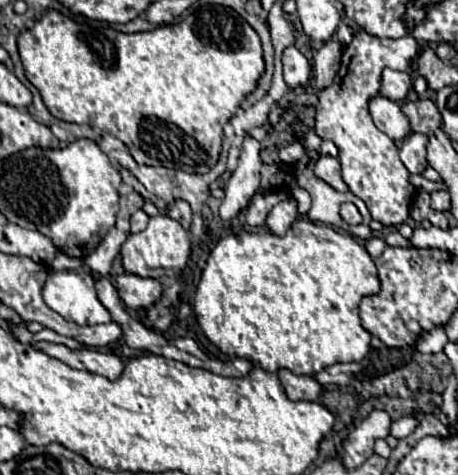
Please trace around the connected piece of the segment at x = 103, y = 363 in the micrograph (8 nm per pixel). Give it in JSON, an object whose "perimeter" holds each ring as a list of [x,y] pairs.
{"perimeter":[[[37,343],[37,347],[41,351],[45,351],[47,355],[61,359],[63,363],[67,363],[73,369],[89,371],[89,373],[101,375],[109,381],[119,379],[125,369],[123,361],[115,353],[105,353],[105,351],[97,351],[97,349],[71,351],[65,345],[57,345],[57,343]]]}

